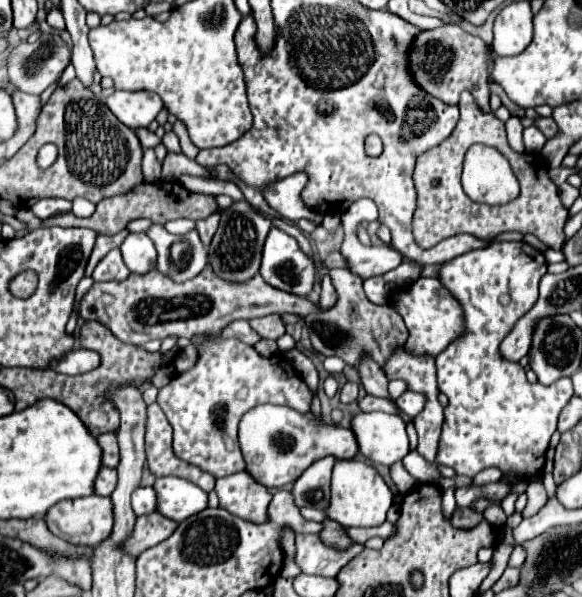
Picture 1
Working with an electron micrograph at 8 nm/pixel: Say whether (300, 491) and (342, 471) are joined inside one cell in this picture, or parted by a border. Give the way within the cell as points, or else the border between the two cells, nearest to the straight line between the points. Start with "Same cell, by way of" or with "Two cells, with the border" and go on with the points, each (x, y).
Two cells, with the border (300, 508), (328, 508), (328, 505), (330, 504), (330, 481), (332, 478), (332, 469), (337, 460)

